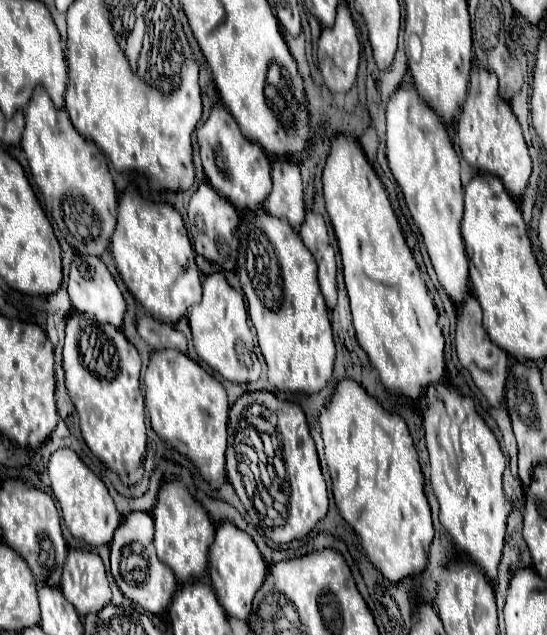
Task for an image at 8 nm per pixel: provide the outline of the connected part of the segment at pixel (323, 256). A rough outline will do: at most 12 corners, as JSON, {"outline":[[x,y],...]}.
{"outline":[[307,210],[299,236],[317,262],[327,306],[337,302],[335,250],[323,218]]}

